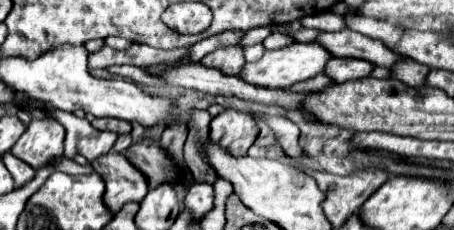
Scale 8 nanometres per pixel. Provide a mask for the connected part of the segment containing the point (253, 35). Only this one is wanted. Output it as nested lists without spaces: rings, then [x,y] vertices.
[[[264,26],[264,28],[254,28],[254,30],[248,30],[246,38],[242,38],[242,46],[250,46],[250,44],[258,44],[262,42],[266,36],[270,34],[270,26]]]

